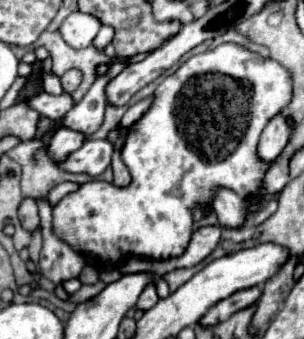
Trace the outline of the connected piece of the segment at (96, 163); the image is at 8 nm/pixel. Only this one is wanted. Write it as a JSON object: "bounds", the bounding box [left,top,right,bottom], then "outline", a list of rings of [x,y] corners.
{"bounds":[60,140,114,178],"outline":[[[86,140],[80,150],[72,152],[72,156],[60,164],[60,168],[66,172],[84,172],[96,178],[110,166],[112,152],[114,148],[108,140]]]}

